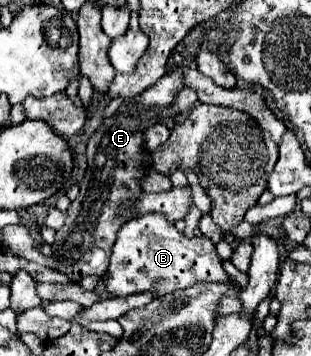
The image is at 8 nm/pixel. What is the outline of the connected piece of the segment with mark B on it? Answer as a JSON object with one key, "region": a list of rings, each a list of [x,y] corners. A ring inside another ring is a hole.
{"region":[[[145,213],[125,221],[119,229],[107,275],[103,275],[101,281],[107,293],[115,297],[127,297],[145,291],[153,291],[157,297],[163,297],[175,289],[187,289],[197,281],[231,283],[231,277],[221,267],[221,259],[209,239],[187,239],[175,229],[173,223],[163,217],[163,213]]]}

